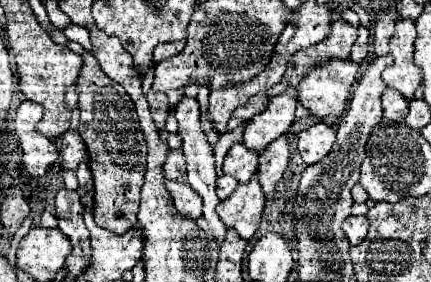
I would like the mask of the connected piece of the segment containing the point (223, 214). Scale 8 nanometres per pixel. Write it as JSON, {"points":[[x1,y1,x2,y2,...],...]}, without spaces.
{"points":[[255,172,255,178,251,178,251,182,239,184,229,198,219,202,217,214,225,222,225,226,235,228,241,238,249,240,255,236,261,224,263,204,265,196,261,192,259,176]]}

